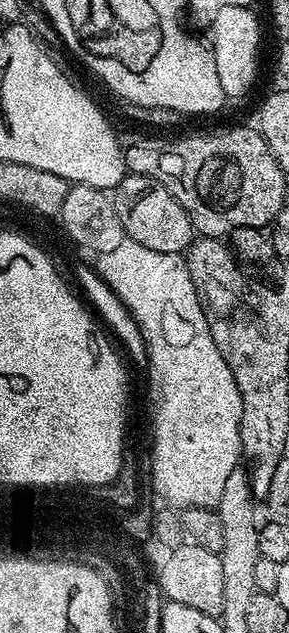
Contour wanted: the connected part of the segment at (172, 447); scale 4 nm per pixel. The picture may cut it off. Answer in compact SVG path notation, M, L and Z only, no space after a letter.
M125 238L125 240L109 252L101 252L95 257L94 267L98 275L110 286L110 290L118 297L127 308L132 320L144 339L146 346L146 363L148 363L148 384L152 387L152 396L156 399L156 409L152 412L152 484L156 487L158 495L169 505L177 509L186 508L215 508L216 503L222 498L222 489L230 470L238 467L242 460L240 451L240 423L242 422L242 394L238 394L238 382L234 382L234 374L230 374L230 366L226 366L226 358L218 350L212 337L209 315L206 305L200 299L200 291L194 286L194 278L190 278L188 261L179 252L163 252L150 250L141 246L139 242Z

